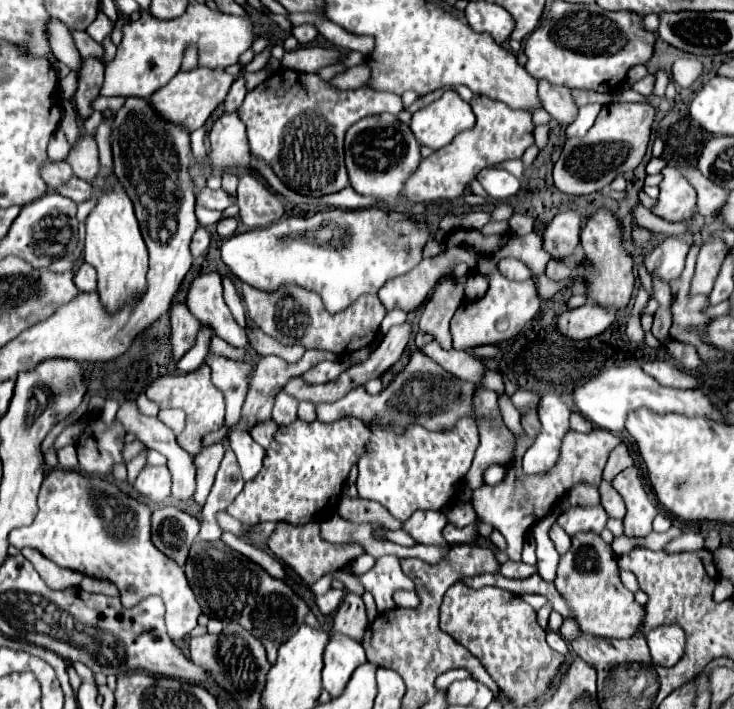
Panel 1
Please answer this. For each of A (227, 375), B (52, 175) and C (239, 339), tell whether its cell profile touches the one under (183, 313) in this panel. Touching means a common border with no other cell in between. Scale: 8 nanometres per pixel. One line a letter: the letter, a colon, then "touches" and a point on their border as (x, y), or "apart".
A: apart
B: apart
C: touches (192, 313)

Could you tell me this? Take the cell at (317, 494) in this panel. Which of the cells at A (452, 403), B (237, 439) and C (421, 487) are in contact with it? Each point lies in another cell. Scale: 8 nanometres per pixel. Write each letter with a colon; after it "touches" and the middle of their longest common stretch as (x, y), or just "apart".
A: touches (343, 417)
B: touches (259, 470)
C: touches (367, 443)

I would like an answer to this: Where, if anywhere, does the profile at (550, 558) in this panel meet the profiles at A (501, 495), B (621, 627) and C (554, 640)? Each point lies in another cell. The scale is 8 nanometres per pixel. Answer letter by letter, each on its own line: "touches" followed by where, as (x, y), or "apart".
A: touches (541, 518)
B: touches (556, 568)
C: apart

